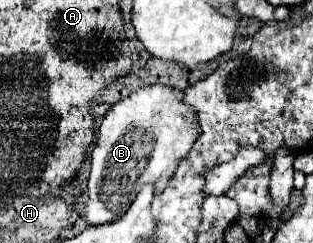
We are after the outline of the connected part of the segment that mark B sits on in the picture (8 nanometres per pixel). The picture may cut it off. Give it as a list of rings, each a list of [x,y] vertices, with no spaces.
[[[150,85],[118,101],[104,117],[92,151],[92,169],[88,179],[88,225],[102,225],[122,217],[138,191],[152,183],[156,193],[164,191],[178,163],[192,149],[200,135],[196,111],[184,105],[180,89],[168,85]]]

